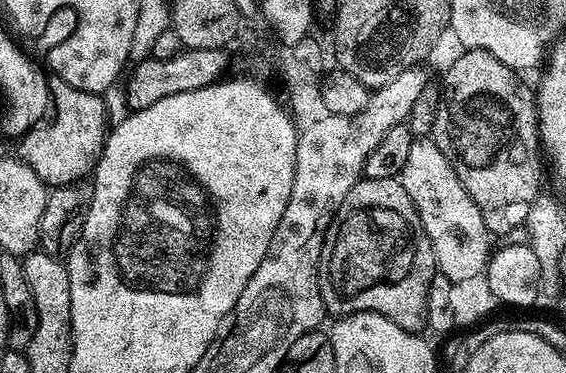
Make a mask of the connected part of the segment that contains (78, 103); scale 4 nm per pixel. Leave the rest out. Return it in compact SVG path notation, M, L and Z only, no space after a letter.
M54 76L48 77L48 90L55 119L51 126L36 125L19 138L17 154L35 170L43 183L54 188L86 179L94 171L95 163L103 154L109 123L107 109L103 106L100 95L73 88L73 84L65 84L65 80Z

